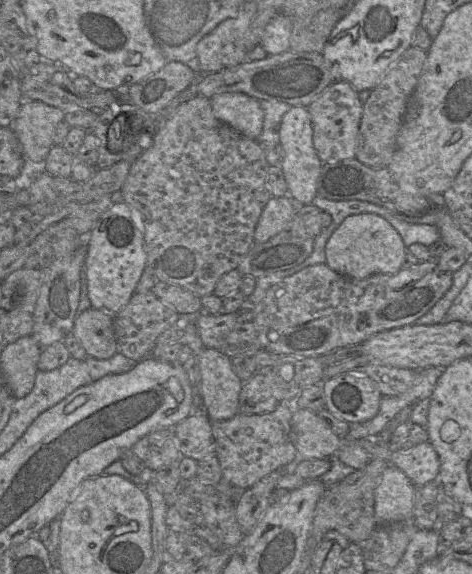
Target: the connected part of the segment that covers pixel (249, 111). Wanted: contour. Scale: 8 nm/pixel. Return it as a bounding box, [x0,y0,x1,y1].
[210,92,264,140]

